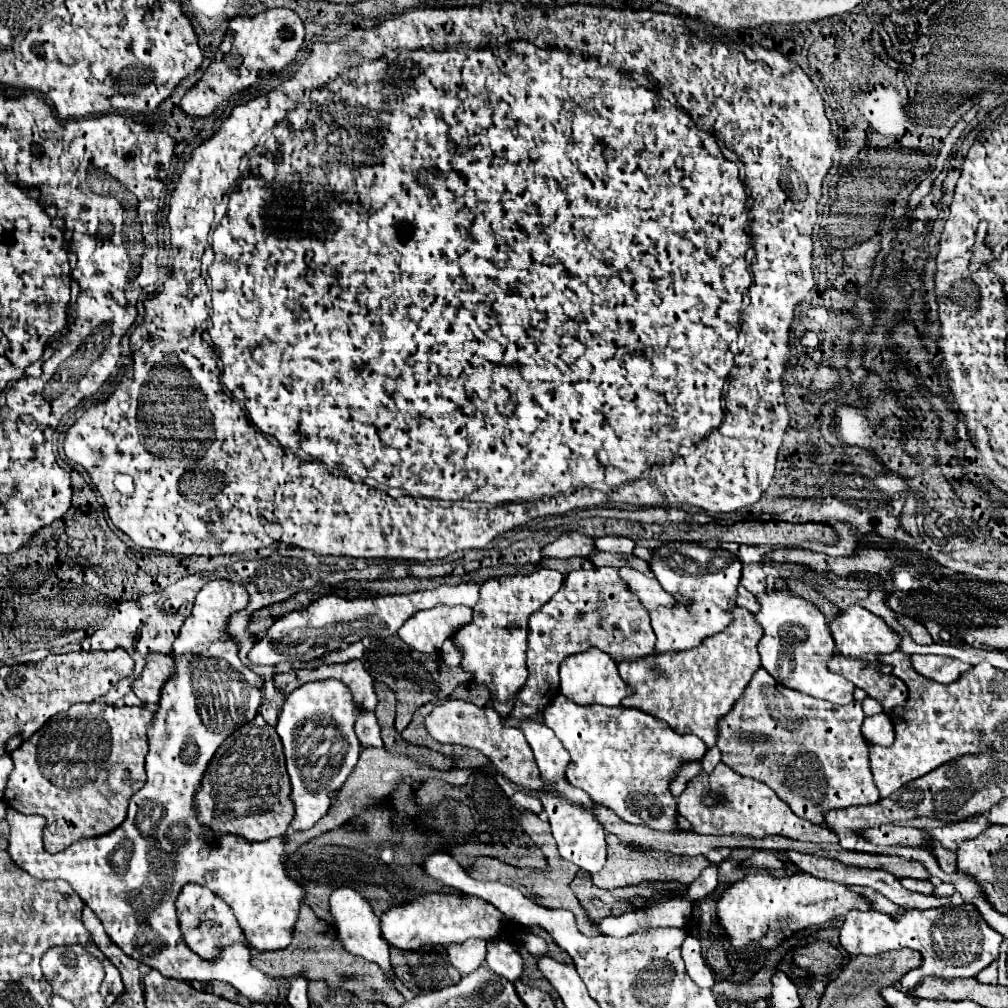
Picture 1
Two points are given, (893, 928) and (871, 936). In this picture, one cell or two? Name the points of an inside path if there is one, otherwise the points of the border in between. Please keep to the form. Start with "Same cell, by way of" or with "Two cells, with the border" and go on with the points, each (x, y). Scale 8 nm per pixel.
Same cell, by way of (885, 939)

